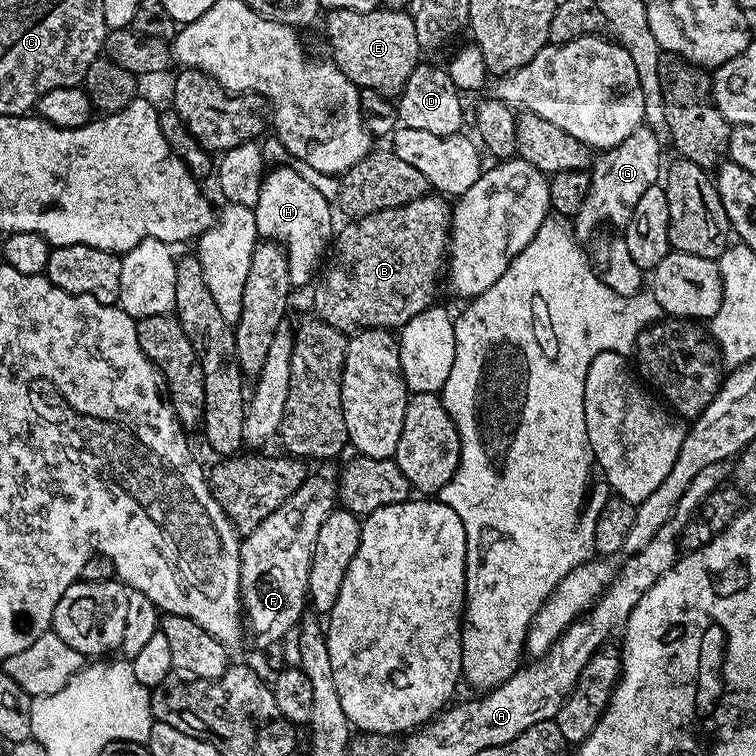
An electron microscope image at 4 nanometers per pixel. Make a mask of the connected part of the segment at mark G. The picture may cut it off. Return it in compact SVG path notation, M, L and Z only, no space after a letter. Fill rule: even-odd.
M641 126L626 138L626 142L618 142L618 146L601 151L595 157L590 168L590 194L586 194L586 202L582 202L582 210L578 210L574 218L577 240L587 242L603 224L613 224L617 230L628 227L630 218L634 218L634 206L638 206L642 194L661 179L660 148L661 140L649 128Z

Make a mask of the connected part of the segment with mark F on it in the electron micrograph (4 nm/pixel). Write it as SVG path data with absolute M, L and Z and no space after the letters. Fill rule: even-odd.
M324 466L320 476L309 475L302 482L302 486L290 497L288 502L270 518L258 522L252 532L247 533L240 542L240 603L242 616L246 621L246 628L256 635L256 644L264 648L267 644L279 645L288 632L293 631L300 624L305 615L308 599L308 579L310 578L310 562L314 542L318 538L318 526L326 522L326 514L330 514L338 504L337 469Z

